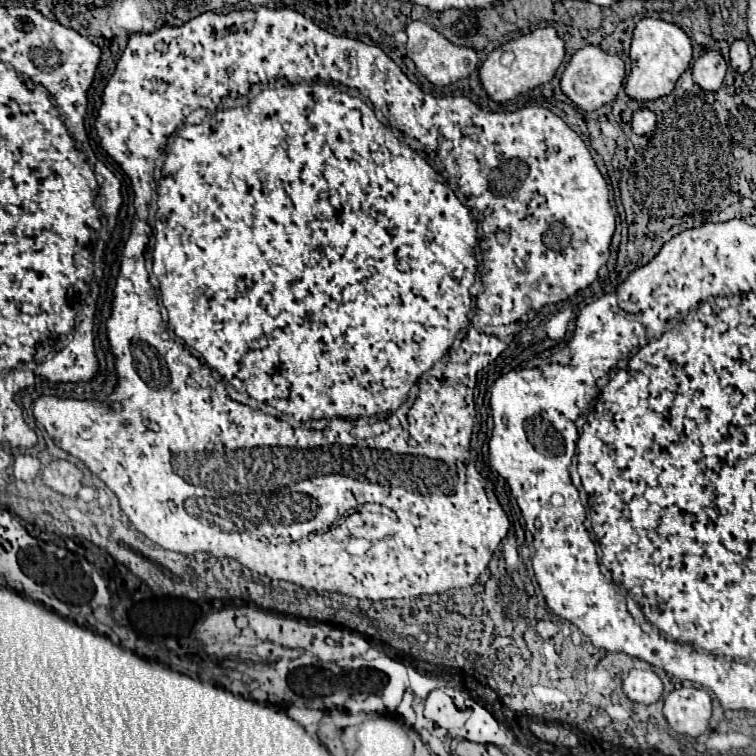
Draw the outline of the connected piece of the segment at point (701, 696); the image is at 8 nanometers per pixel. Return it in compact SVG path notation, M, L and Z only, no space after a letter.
M682 686L666 696L664 716L676 732L700 736L706 732L712 716L712 698L704 688Z

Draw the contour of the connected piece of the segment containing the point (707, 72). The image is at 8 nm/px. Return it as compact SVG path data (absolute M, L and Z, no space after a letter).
M708 50L704 52L692 68L692 78L700 88L704 90L718 90L722 86L724 74L726 74L726 60L718 50Z

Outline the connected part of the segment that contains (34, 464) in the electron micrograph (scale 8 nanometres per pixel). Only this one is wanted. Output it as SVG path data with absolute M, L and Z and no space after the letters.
M14 458L14 466L12 472L14 476L30 482L40 470L40 460L38 458Z

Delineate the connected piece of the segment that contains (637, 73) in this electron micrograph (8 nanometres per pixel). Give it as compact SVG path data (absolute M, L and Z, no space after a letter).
M642 18L634 28L630 58L632 74L626 80L626 94L634 100L654 100L674 90L676 80L692 60L692 42L678 24L660 18Z

